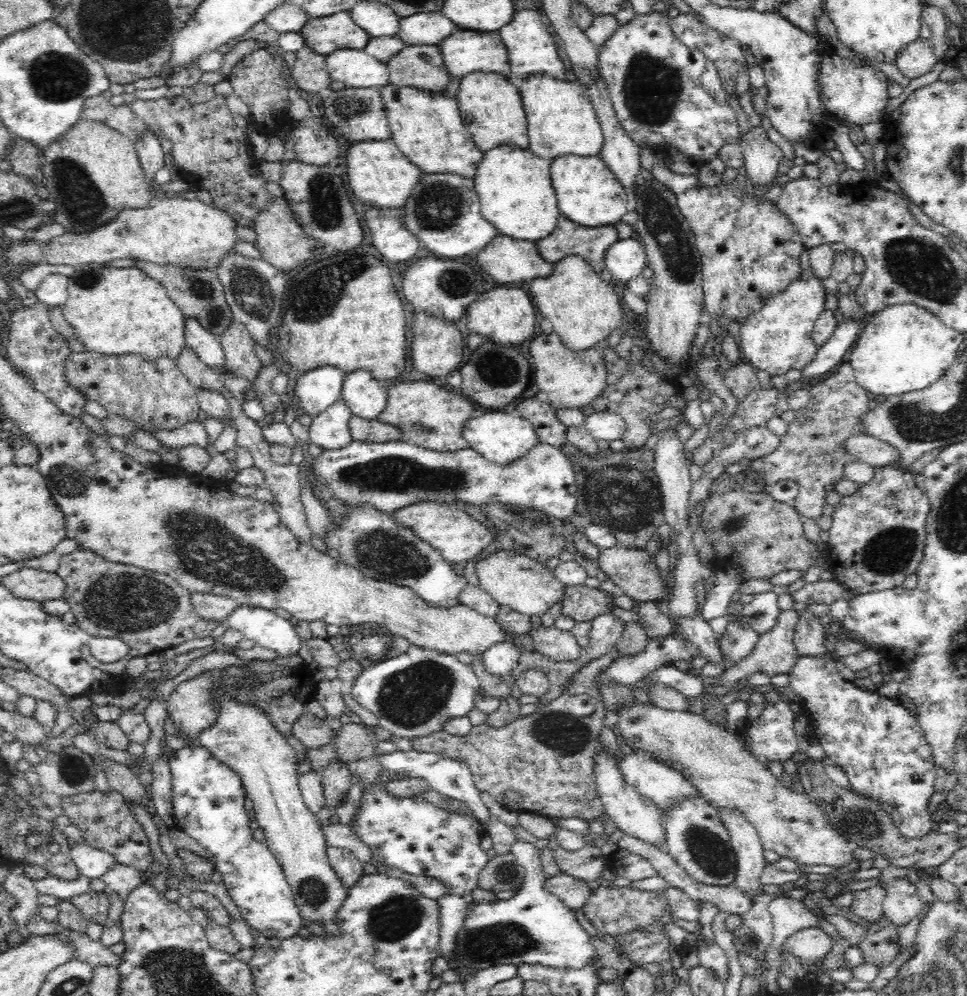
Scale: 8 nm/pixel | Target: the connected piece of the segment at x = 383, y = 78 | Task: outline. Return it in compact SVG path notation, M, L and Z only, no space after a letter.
M340 49L325 56L325 69L332 80L344 82L346 87L380 88L390 84L387 63L374 58L363 50Z

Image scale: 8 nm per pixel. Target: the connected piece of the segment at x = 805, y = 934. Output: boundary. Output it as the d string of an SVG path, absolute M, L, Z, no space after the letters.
M804 928L788 936L783 942L783 950L798 956L808 964L820 964L819 959L831 950L833 939L820 928Z

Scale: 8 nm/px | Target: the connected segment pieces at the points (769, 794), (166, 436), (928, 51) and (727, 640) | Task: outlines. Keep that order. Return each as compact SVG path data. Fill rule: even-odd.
M637 701L623 705L615 714L619 719L616 733L624 737L633 750L641 750L680 770L711 805L740 809L754 826L764 849L792 858L799 865L825 864L837 870L853 859L856 844L829 822L826 811L816 805L808 793L800 794L776 779L767 766L743 748L741 739L723 726L714 727L702 716L688 711L664 710Z
M196 421L187 422L178 428L172 430L158 429L153 434L164 446L178 447L179 449L196 444L200 448L205 448L208 444L208 437L204 423Z
M918 37L899 50L895 64L906 78L918 78L933 69L937 62L929 41Z
M726 614L728 625L721 637L719 645L729 660L738 662L752 652L753 646L758 642L759 634L735 614Z

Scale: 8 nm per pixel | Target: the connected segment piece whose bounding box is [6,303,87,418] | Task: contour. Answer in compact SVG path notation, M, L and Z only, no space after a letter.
M16 303L15 309L11 310L8 325L7 360L16 371L30 379L34 389L54 402L60 411L80 418L85 413L86 397L78 389L70 387L64 377L64 366L73 352L66 344L65 337L50 324L47 306L40 303L31 306Z

